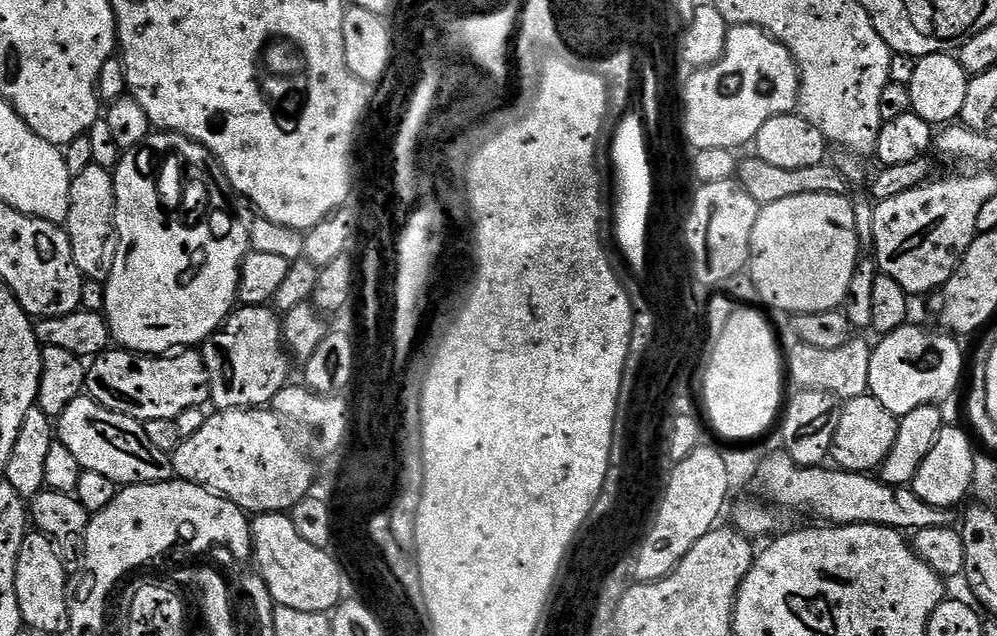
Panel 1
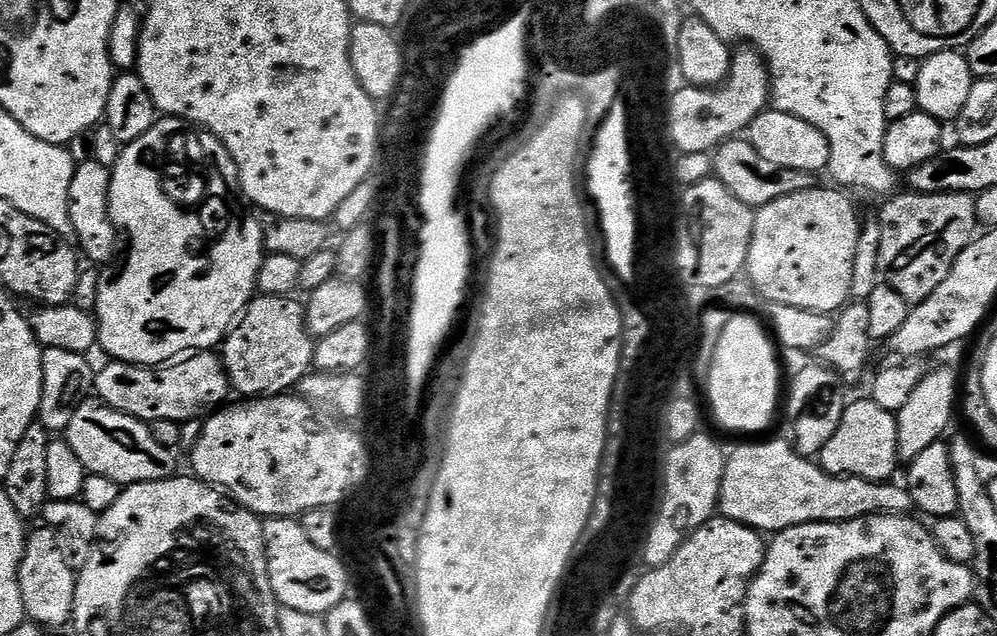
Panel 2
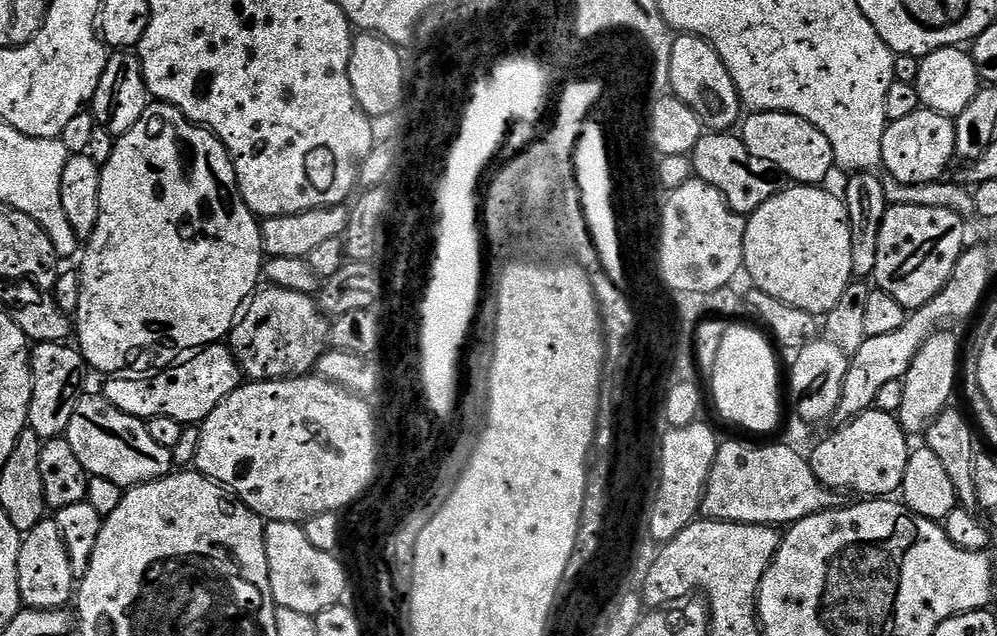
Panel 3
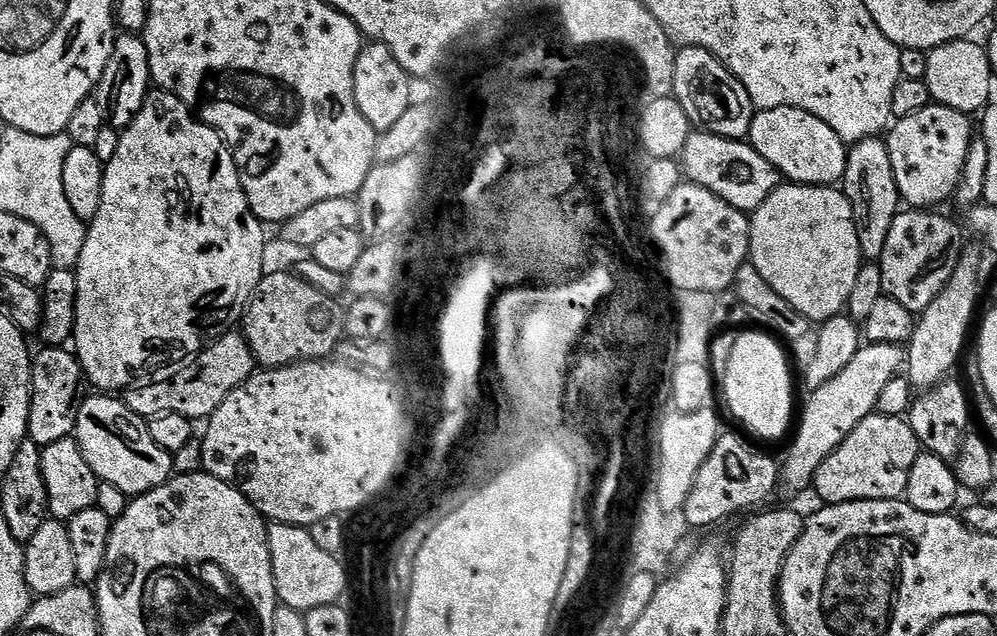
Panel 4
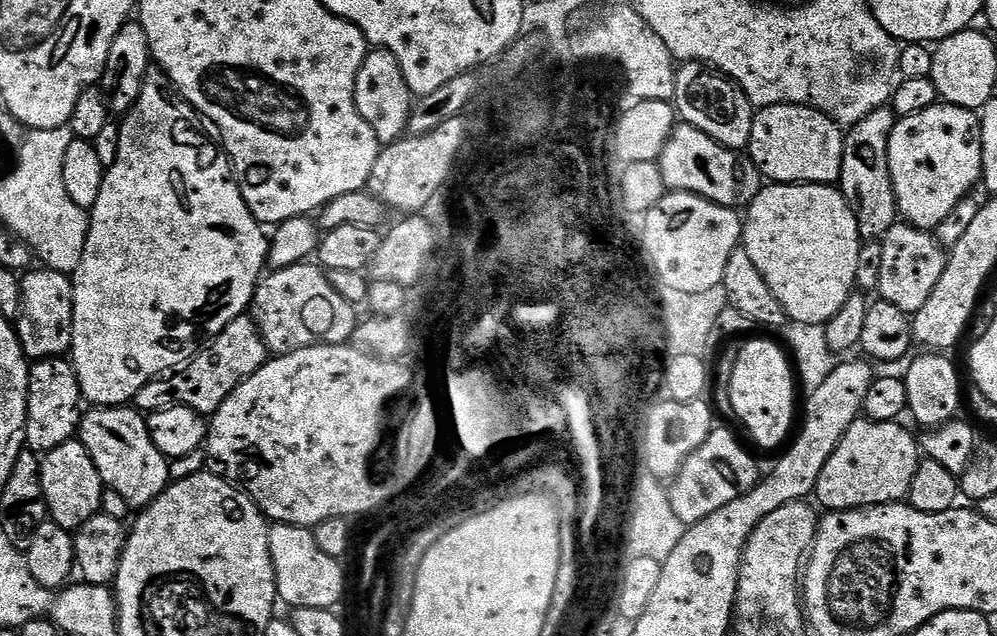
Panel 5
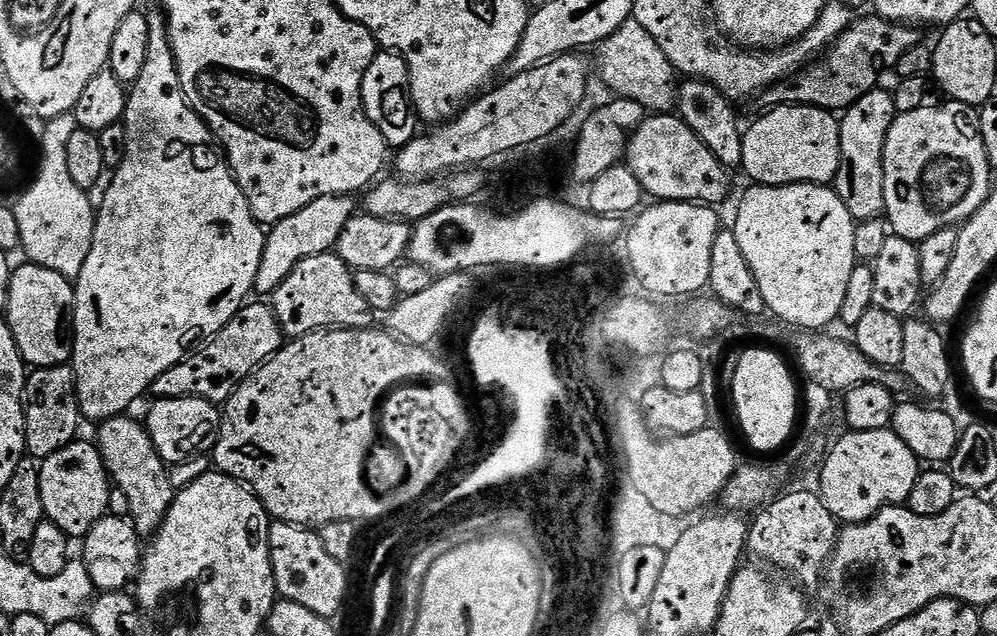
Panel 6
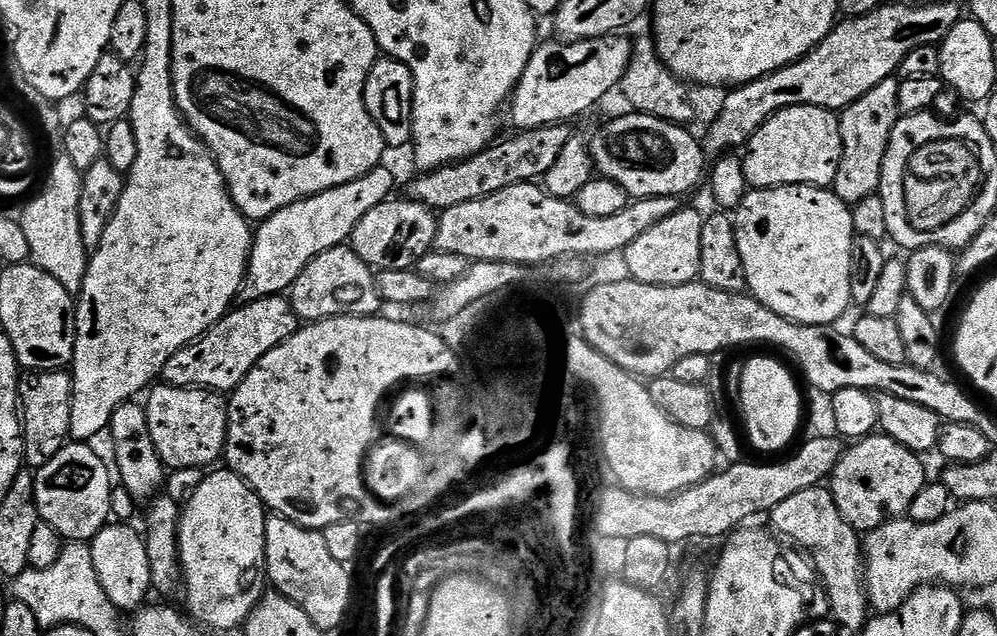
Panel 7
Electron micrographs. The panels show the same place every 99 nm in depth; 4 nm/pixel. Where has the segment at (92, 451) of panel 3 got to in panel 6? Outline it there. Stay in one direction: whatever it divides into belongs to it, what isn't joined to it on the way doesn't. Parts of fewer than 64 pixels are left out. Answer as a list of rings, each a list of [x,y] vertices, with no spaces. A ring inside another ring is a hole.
[[[125,414],[103,421],[99,425],[100,433],[94,440],[100,449],[111,483],[122,490],[122,494],[126,494],[128,516],[136,527],[137,534],[142,538],[151,538],[162,526],[177,489],[172,487],[168,477],[169,465],[164,463],[154,442],[148,437],[147,427],[130,417],[131,415]]]

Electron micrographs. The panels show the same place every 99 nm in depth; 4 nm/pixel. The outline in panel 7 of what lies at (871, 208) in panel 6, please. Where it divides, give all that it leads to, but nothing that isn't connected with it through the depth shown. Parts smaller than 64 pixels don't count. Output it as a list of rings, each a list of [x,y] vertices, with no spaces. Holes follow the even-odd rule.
[[[895,75],[888,76],[839,113],[844,153],[838,166],[834,191],[836,197],[846,205],[855,206],[880,191],[882,166],[890,134],[902,115],[898,106],[899,89],[900,80]]]

